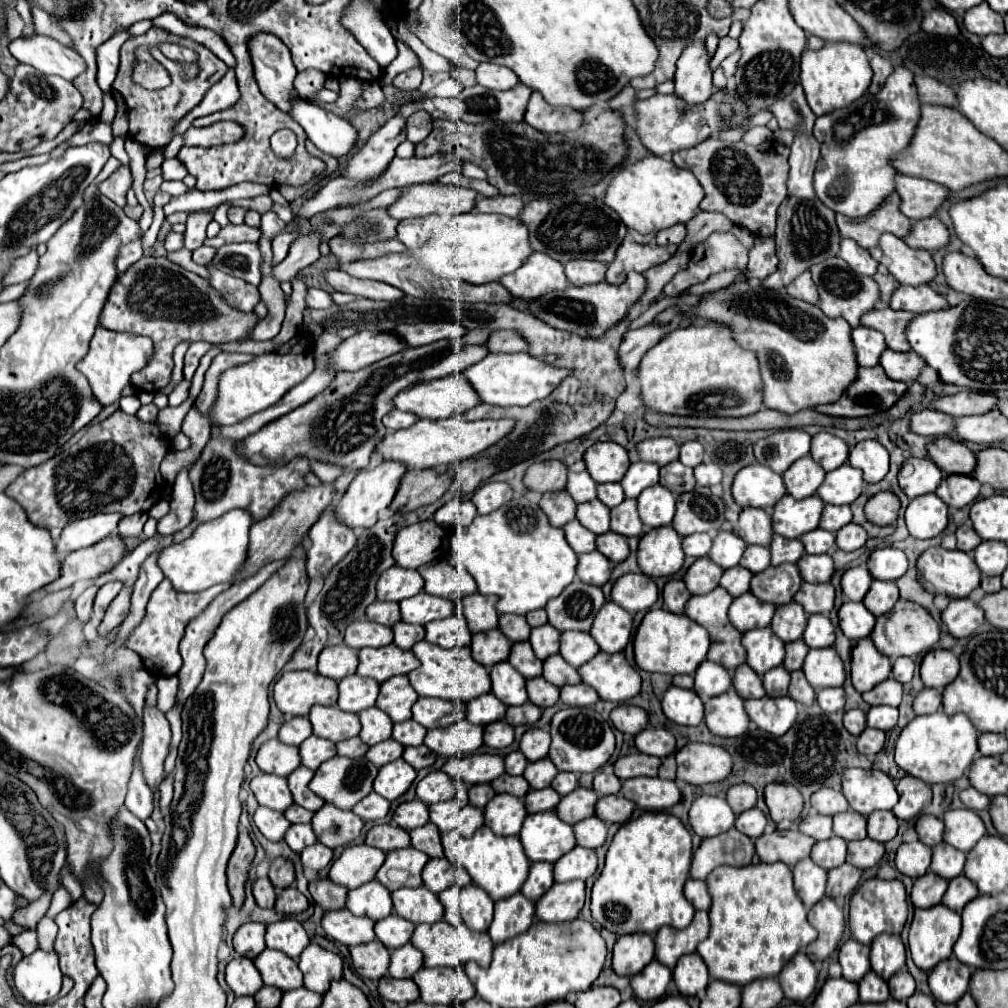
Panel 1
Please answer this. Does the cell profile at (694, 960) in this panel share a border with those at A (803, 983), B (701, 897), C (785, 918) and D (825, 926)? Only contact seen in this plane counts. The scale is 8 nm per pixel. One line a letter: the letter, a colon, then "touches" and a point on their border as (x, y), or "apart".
A: apart
B: apart
C: touches (704, 963)
D: apart

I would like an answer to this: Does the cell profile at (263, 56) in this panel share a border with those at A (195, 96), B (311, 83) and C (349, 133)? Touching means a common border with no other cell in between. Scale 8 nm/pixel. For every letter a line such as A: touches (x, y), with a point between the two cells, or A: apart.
A: apart
B: touches (294, 86)
C: touches (290, 102)

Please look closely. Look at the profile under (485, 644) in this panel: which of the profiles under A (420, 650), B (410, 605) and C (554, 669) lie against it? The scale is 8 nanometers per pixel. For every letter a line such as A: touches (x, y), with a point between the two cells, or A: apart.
A: touches (477, 661)
B: apart
C: apart

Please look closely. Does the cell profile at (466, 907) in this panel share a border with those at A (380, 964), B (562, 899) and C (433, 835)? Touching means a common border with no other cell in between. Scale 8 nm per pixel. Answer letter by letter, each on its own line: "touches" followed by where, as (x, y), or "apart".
A: apart
B: apart
C: apart

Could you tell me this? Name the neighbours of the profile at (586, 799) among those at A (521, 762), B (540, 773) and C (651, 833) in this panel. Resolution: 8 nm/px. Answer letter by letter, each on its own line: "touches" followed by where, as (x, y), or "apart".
A: apart
B: apart
C: apart

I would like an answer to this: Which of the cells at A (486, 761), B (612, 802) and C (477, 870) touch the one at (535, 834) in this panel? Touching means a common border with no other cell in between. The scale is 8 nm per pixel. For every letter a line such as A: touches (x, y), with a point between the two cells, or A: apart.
A: apart
B: apart
C: touches (523, 849)

